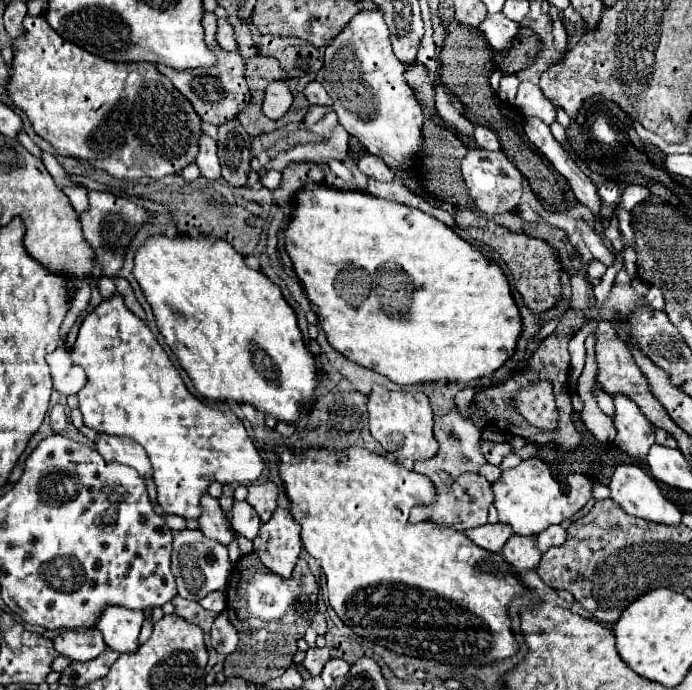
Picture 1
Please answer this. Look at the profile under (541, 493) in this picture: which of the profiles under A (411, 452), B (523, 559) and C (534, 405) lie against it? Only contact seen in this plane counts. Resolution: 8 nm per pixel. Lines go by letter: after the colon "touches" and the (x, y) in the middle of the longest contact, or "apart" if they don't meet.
A: apart
B: touches (524, 535)
C: apart

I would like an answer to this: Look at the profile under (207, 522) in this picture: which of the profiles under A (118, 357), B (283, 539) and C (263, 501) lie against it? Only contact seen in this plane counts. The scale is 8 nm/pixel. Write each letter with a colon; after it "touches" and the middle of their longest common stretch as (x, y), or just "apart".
A: touches (201, 506)
B: apart
C: apart

